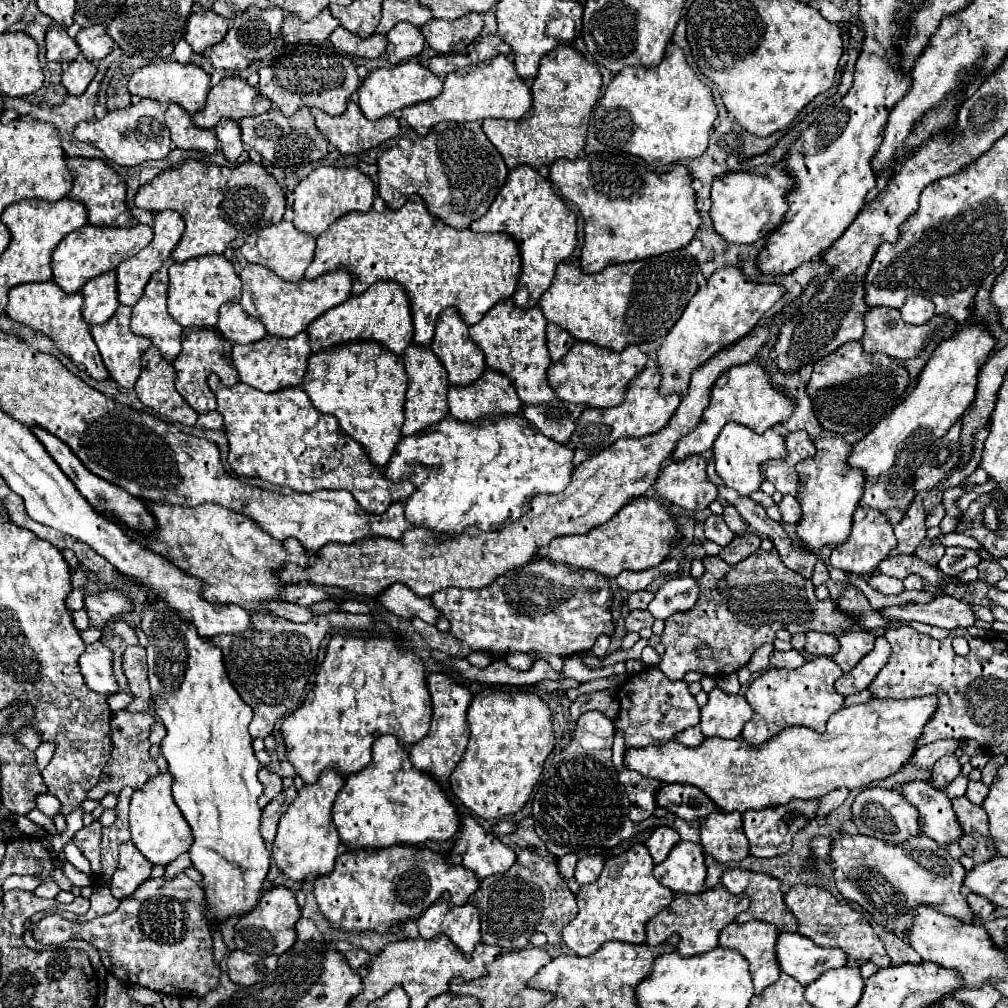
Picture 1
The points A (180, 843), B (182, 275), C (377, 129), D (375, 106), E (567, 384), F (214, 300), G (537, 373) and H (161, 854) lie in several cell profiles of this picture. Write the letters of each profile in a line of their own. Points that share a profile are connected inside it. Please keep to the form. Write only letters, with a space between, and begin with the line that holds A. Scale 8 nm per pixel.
A H
B F
C
D
E
G

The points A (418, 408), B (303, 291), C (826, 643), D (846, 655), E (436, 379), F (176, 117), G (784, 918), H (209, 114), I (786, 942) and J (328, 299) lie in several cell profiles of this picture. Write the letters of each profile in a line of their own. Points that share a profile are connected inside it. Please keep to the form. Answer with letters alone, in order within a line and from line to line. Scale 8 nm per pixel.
A E
B J
C
D
F
G
H
I

